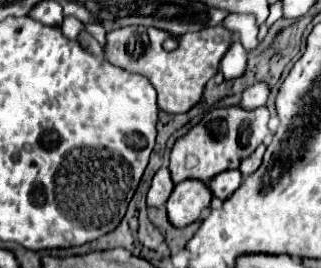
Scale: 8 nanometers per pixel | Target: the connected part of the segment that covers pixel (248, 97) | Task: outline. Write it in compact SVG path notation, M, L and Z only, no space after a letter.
M255 82L243 90L241 106L247 110L257 108L257 106L265 106L267 96L269 96L269 86L265 82Z

